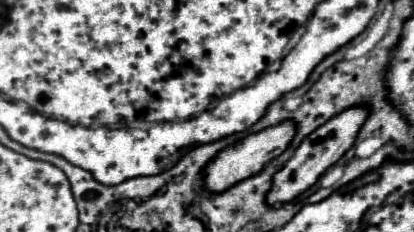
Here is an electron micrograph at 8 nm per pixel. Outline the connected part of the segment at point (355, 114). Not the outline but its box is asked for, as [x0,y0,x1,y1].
[266,108,368,206]

